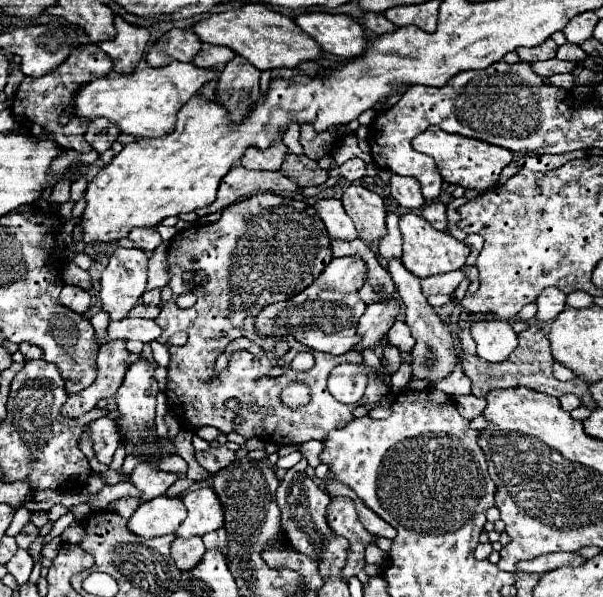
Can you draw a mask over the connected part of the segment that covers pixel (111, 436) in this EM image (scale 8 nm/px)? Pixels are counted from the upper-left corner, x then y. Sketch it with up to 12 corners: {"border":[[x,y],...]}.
{"border":[[109,416],[87,424],[95,458],[111,464],[119,432]]}

